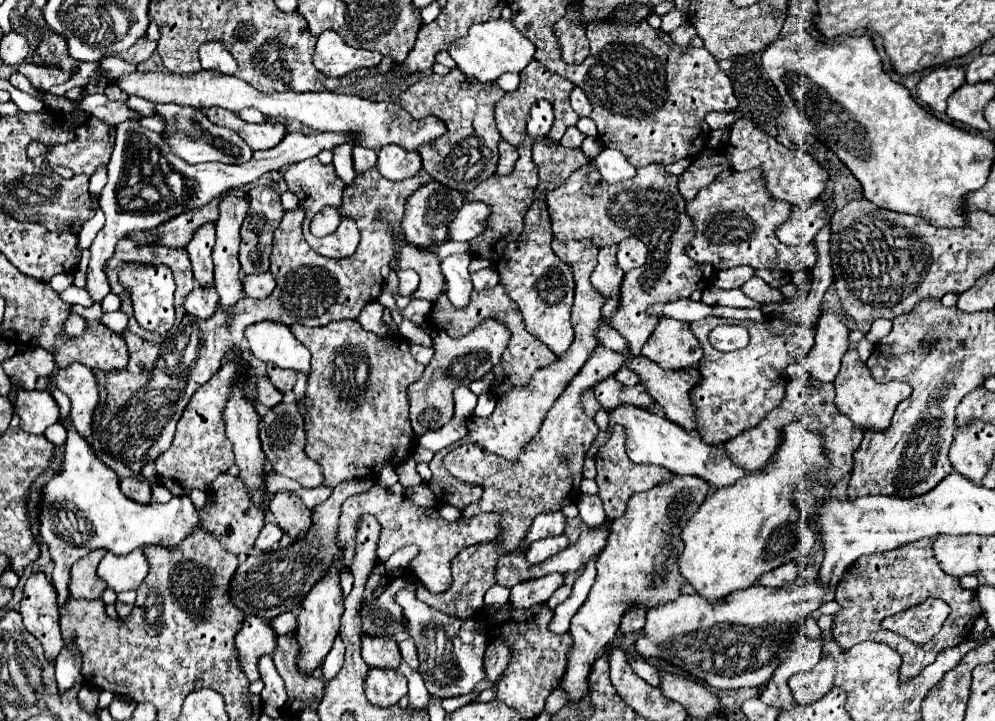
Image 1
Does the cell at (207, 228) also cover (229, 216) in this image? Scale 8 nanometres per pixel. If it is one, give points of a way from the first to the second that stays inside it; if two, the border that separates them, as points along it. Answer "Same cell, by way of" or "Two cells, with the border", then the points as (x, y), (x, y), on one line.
Two cells, with the border (214, 285), (214, 266), (212, 253), (216, 240), (216, 222)

